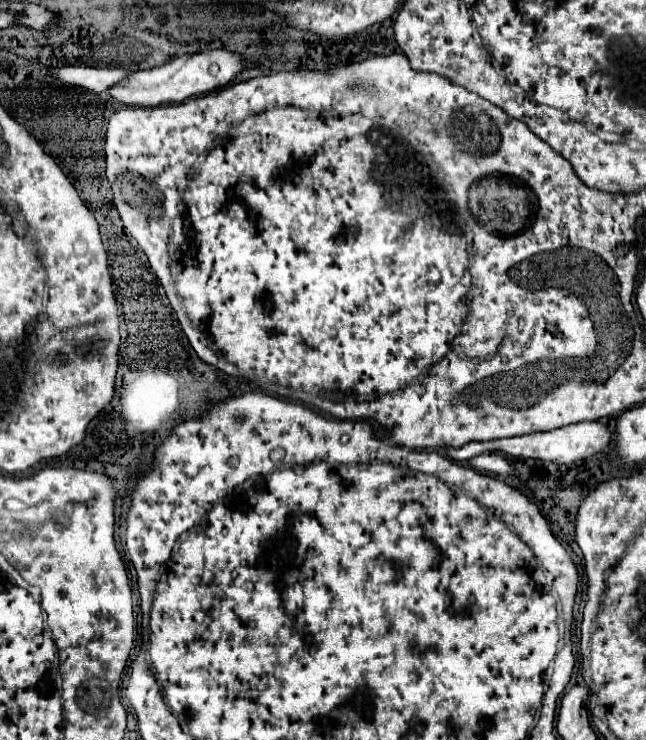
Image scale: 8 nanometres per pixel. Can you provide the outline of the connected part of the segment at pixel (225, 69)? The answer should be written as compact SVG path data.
M206 50L190 56L178 56L158 68L132 72L130 78L126 78L126 82L118 82L116 86L110 86L108 94L122 104L160 106L170 102L182 102L196 94L220 90L226 84L230 84L242 70L244 70L244 58L240 54L234 54L230 50Z

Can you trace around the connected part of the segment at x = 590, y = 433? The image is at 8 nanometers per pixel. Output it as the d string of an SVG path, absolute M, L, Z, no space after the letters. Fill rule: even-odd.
M578 422L578 424L562 426L558 430L548 430L548 432L534 432L534 434L526 434L526 436L488 440L488 442L468 442L460 448L444 446L444 450L452 460L458 460L458 462L466 462L466 460L470 460L478 454L484 454L484 452L498 452L498 454L504 454L510 458L538 458L538 460L548 460L548 462L556 462L556 464L570 464L570 462L584 460L584 458L604 450L608 446L608 442L610 442L610 432L604 424Z

